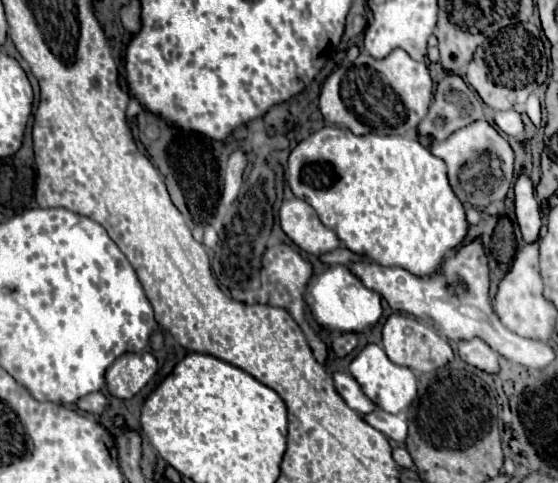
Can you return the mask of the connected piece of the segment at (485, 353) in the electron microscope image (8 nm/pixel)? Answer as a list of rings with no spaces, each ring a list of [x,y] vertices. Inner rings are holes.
[[[482,338],[460,340],[458,342],[458,354],[464,362],[468,362],[480,370],[486,370],[486,372],[498,370],[498,354]]]

